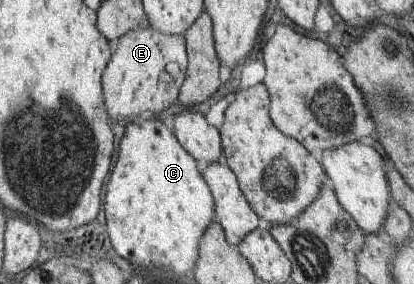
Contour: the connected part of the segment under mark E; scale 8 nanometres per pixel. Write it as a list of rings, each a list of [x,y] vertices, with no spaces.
[[[152,25],[138,28],[126,33],[124,37],[114,43],[113,56],[107,65],[103,76],[103,88],[105,89],[105,100],[112,121],[121,119],[125,124],[138,119],[144,115],[156,115],[160,111],[166,111],[179,101],[181,87],[187,78],[189,53],[187,39],[183,35],[165,34],[154,29]]]

